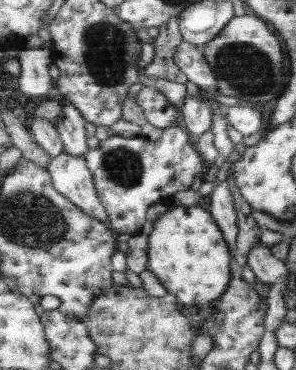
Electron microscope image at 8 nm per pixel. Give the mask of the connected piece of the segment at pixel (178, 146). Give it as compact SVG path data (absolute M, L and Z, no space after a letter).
M181 117L180 123L168 127L158 141L150 141L143 136L128 138L115 135L101 141L98 148L87 154L100 198L110 210L112 229L117 234L136 235L149 230L150 205L169 203L174 195L191 187L196 175L202 176L200 171L204 169L204 157L196 149L193 139Z

